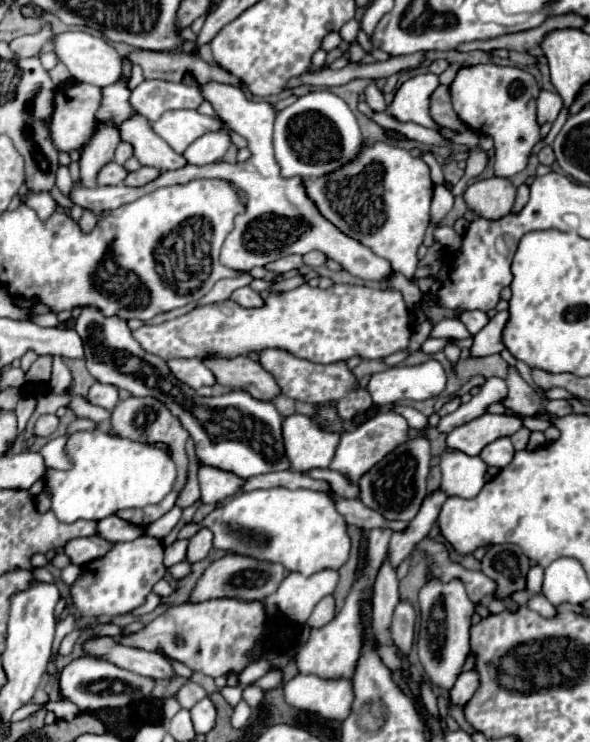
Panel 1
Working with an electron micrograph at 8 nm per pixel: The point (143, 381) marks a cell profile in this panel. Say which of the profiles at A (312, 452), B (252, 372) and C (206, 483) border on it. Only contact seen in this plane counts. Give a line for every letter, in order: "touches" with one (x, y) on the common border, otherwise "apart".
A: touches (283, 444)
B: touches (250, 395)
C: touches (224, 470)

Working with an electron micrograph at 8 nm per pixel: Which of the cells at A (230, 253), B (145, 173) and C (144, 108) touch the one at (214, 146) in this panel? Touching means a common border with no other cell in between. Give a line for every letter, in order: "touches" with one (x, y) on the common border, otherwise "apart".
A: touches (202, 165)
B: apart
C: apart

